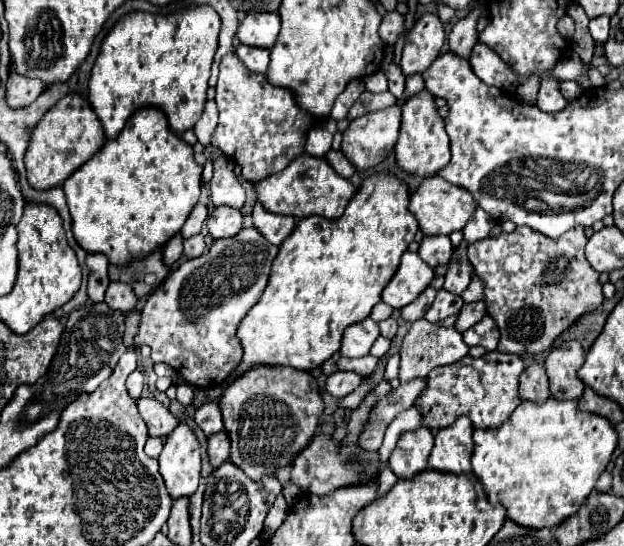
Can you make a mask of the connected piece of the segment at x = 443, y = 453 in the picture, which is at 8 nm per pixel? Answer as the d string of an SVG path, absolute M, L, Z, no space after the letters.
M466 415L456 419L450 427L436 431L436 443L430 453L430 469L448 471L448 473L470 473L472 465L472 433L474 427Z

